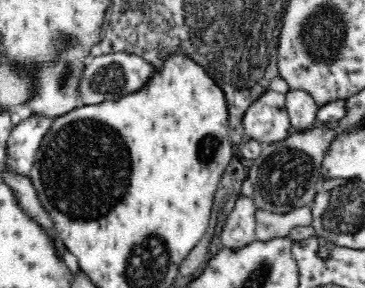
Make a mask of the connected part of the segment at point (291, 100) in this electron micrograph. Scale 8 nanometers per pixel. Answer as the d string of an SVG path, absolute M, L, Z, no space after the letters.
M289 89L285 94L285 106L293 131L308 130L316 125L320 106L309 92Z

